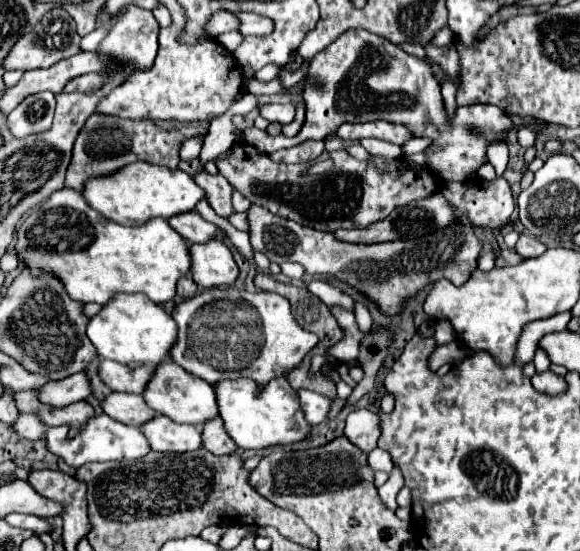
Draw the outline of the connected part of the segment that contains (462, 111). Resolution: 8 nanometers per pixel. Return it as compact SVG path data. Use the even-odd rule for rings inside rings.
M347 30L311 60L303 100L307 104L307 116L297 136L269 136L263 130L251 128L245 130L247 144L269 154L305 140L323 140L345 122L389 120L407 126L417 138L431 140L425 150L431 170L441 172L449 182L467 182L487 162L487 146L505 142L505 134L513 128L509 116L491 104L457 106L457 112L449 118L429 62L403 52L399 46L393 50L389 40L367 30Z

